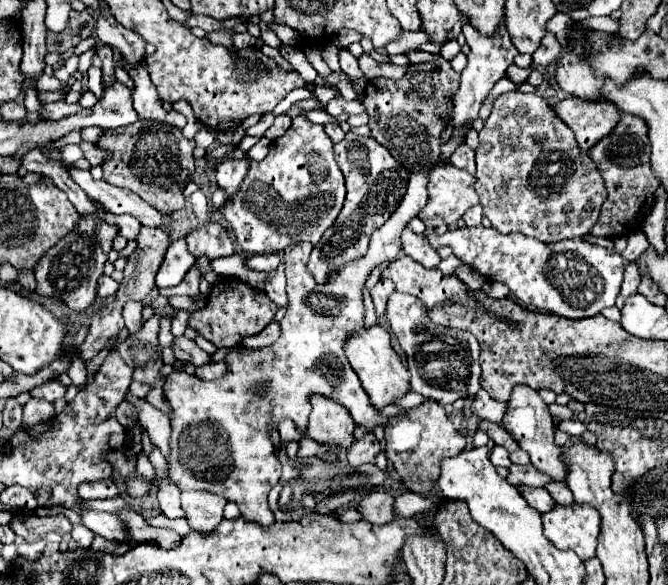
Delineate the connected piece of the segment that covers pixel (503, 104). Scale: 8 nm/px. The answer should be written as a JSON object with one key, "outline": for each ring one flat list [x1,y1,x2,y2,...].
{"outline":[[517,89,499,95,493,103,493,111,479,133,479,147,475,149,477,173,475,191,479,195,483,215,501,233,523,233,539,241,551,241,551,237,583,237,597,223,601,205,607,199,605,181,595,169,595,163,583,153,561,117,549,107,549,103,531,93]]}

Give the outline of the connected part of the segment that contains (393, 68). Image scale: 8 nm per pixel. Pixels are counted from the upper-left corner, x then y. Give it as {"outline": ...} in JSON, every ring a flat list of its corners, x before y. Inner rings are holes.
{"outline":[[363,53,359,57,359,67,365,75,365,79,379,79,379,77,385,77,385,79,391,79,391,81,399,81,399,77,403,77,403,73,407,73,409,65,391,65,391,63,377,63,373,61,367,53]]}

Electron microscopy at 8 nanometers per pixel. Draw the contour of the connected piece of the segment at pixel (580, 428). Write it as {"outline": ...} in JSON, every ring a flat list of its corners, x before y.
{"outline":[[561,421,559,425,557,425,561,431,565,431,565,433,569,433,569,435,581,435,587,427,583,425,583,421]]}

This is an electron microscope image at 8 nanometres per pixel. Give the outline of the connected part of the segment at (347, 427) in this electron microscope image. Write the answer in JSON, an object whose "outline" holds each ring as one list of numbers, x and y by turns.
{"outline":[[319,393,311,395,313,411,309,415,309,437,319,443,335,443,339,449,347,449,353,443,355,423,351,421,351,413,331,401,331,397,319,397]]}

